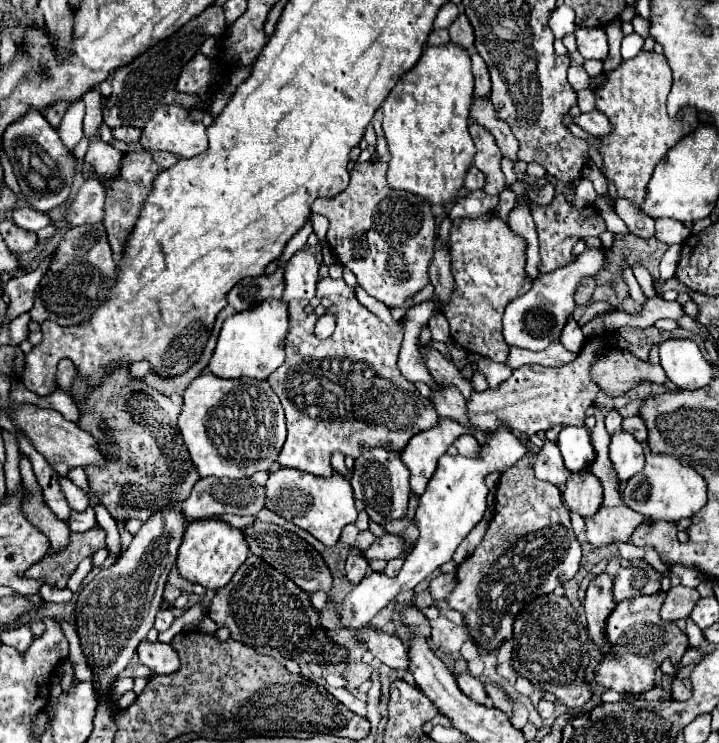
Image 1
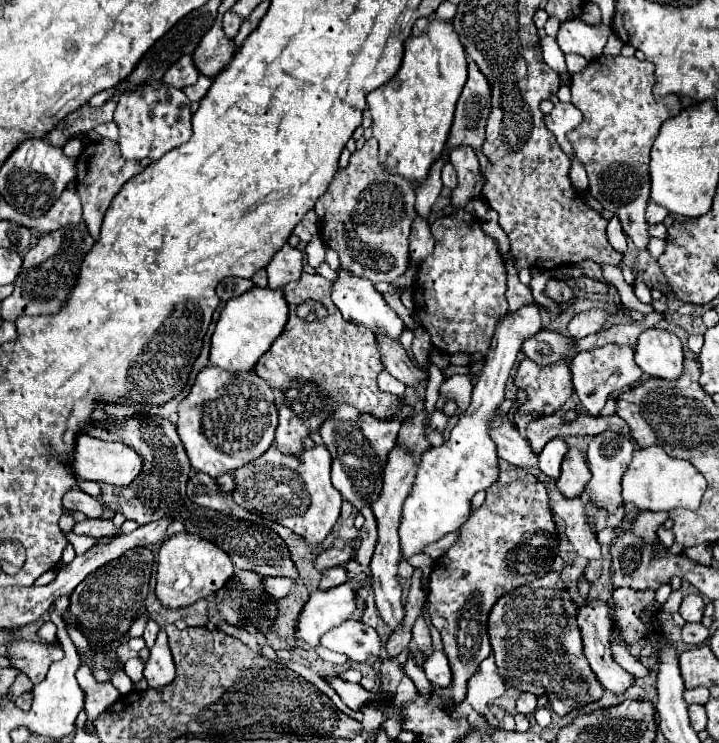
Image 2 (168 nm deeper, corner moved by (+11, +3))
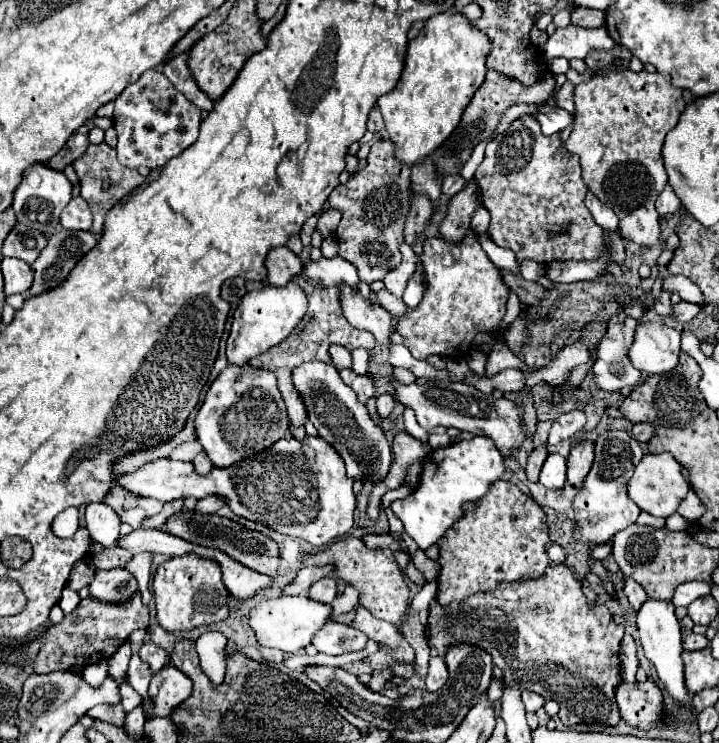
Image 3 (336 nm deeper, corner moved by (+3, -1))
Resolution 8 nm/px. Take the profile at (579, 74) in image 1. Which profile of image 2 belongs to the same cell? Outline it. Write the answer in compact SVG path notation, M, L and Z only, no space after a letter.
M547 35L547 37L541 39L541 51L543 51L545 63L547 63L551 69L555 69L557 73L567 71L567 67L565 67L565 55L563 55L563 51L559 49L559 45L557 45L557 41L555 41L553 37Z

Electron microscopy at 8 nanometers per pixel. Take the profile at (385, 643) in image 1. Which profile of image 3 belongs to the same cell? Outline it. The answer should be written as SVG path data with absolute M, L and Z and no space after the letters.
M329 621L329 623L325 623L325 629L321 629L321 633L317 633L317 637L313 639L313 645L317 647L319 653L343 655L343 653L365 649L367 641L369 641L369 637L365 633L361 633L359 629L355 629L351 625Z

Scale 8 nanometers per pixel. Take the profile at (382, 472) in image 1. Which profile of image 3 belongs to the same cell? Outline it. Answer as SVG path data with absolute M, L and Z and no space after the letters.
M317 361L299 365L293 369L293 385L297 385L297 391L309 405L309 421L317 427L319 437L323 437L343 457L347 477L361 483L381 483L391 467L391 447L387 435L381 425L369 417L367 407L359 403L353 389L341 381L337 369Z

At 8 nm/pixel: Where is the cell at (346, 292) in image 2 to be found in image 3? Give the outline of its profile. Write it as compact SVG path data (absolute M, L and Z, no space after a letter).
M321 257L319 261L305 263L303 275L313 279L313 281L317 281L323 287L337 287L337 289L341 289L343 285L347 285L353 291L359 289L357 267L349 265L349 261L345 261L343 257L333 257L333 259Z

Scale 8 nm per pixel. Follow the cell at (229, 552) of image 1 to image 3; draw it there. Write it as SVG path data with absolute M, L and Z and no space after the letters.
M195 553L171 557L169 561L161 563L153 579L157 621L161 623L161 627L167 631L181 631L225 619L229 615L229 607L225 605L229 591L225 589L221 577L221 565L215 559L199 557Z

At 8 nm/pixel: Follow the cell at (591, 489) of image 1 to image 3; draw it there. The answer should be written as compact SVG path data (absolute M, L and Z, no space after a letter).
M579 441L577 445L573 445L567 457L567 481L579 489L591 465L593 465L593 441Z

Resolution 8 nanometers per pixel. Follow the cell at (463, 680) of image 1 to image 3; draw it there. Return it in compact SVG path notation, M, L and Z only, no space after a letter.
M433 655L431 661L429 661L429 673L427 673L427 689L429 691L439 691L445 683L447 683L447 677L449 677L449 671L447 671L447 665L443 661L441 655Z

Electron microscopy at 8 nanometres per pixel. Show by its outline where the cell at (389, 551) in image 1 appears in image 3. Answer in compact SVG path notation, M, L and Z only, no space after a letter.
M333 565L303 567L301 573L297 573L297 577L293 579L293 583L285 587L285 595L301 595L301 593L307 593L309 587L311 587L315 581L319 581L319 579L323 579L323 577L327 577L327 575L331 575L333 571L335 571Z

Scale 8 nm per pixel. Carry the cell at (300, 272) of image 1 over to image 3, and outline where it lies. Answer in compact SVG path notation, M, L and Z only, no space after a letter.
M277 247L273 249L267 259L265 259L265 265L267 265L267 281L275 287L283 287L287 285L295 275L301 273L303 269L303 263L301 259L287 247Z

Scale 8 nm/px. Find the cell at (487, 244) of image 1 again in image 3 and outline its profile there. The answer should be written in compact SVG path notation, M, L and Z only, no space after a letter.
M469 231L461 243L449 243L443 237L425 239L421 261L427 281L423 301L395 321L397 331L405 337L405 347L415 359L427 359L429 355L459 357L473 347L475 335L499 329L509 287L503 283L501 269L483 251L475 231Z

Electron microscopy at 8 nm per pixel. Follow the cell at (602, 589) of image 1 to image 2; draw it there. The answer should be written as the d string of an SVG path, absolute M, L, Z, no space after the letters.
M601 601L587 603L585 607L581 607L577 623L583 633L585 657L589 659L589 665L597 675L599 683L615 695L627 691L635 679L633 675L623 671L611 657L611 649L609 649L611 621L609 621L607 603Z

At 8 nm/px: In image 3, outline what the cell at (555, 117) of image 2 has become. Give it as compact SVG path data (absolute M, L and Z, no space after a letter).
M543 105L535 117L541 123L541 129L545 135L559 133L565 127L573 125L573 121L575 121L575 117L569 111L561 109L561 107L549 107L549 105Z

